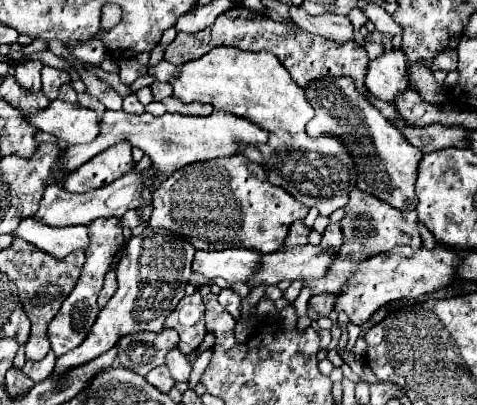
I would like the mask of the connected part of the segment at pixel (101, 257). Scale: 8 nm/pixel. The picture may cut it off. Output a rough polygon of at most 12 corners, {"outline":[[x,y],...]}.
{"outline":[[115,216],[93,220],[83,274],[49,324],[55,356],[99,314],[103,276],[125,248]]}

